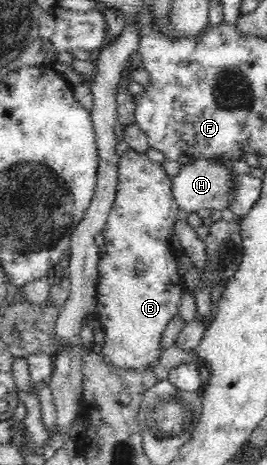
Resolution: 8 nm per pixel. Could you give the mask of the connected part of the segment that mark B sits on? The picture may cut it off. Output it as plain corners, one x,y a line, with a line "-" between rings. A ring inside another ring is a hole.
133,149
120,156
118,164
117,194
107,217
104,229
104,252
100,253
98,262
99,278
97,281
96,307
93,312
105,332
105,342
98,348
105,362
123,370
147,370
159,364
163,347
161,338
167,325
179,312
183,294
186,291
184,279
177,271
178,252
170,244
171,226
177,221
180,209
173,200
171,178
165,168
153,162
147,153
139,153
-
143,262
144,272
139,277
135,266

